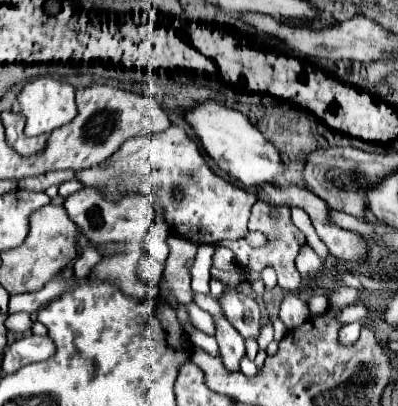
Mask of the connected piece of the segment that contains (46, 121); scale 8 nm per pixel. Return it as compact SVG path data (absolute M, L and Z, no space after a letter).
M53 77L29 81L17 95L17 101L27 119L25 135L51 133L77 115L75 87Z

